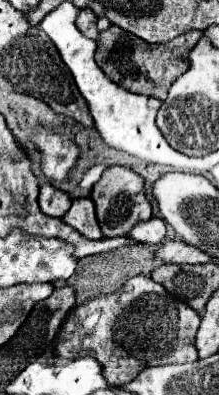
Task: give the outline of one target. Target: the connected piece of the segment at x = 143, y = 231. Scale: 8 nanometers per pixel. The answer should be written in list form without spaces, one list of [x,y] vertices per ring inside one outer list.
[[[157,216],[135,224],[135,228],[127,232],[127,238],[133,238],[135,242],[141,242],[141,244],[157,244],[163,240],[163,236],[165,236],[165,222]]]

